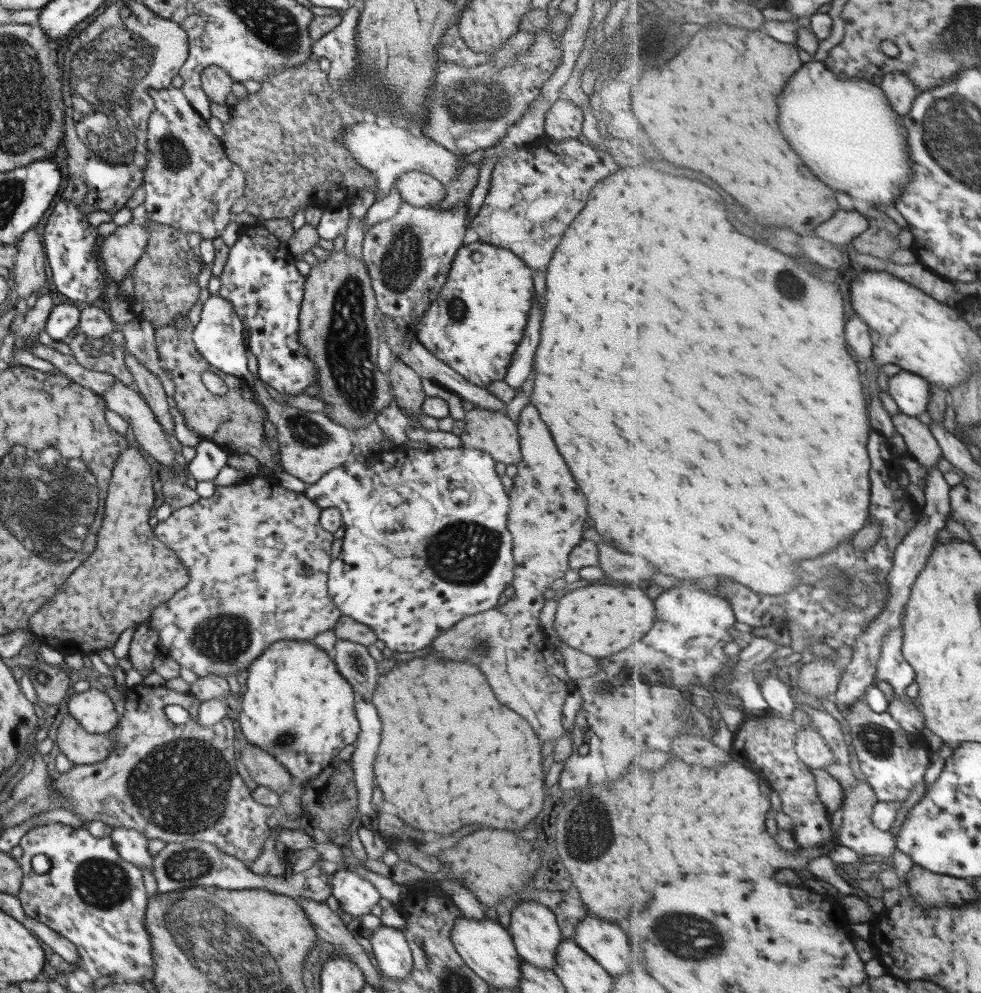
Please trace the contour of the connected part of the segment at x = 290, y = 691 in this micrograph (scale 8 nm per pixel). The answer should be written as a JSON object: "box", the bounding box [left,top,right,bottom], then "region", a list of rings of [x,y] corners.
{"box":[238,640,359,784],"region":[[[282,640],[272,642],[267,648],[262,650],[262,653],[249,663],[249,666],[244,670],[245,691],[239,694],[238,715],[239,727],[243,733],[243,738],[254,747],[259,747],[263,752],[270,754],[279,764],[285,767],[285,770],[295,778],[299,778],[302,784],[310,778],[317,776],[319,772],[325,769],[329,764],[332,764],[333,757],[347,744],[351,744],[358,735],[359,728],[358,720],[354,713],[354,692],[349,684],[341,678],[336,669],[336,665],[332,660],[332,656],[324,653],[319,647],[316,647],[310,641],[292,641]]]}

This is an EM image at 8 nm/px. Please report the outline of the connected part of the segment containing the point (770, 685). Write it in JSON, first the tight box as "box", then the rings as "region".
{"box":[759,675,797,719],"region":[[[777,675],[768,676],[759,688],[770,709],[777,711],[780,717],[786,719],[792,717],[792,712],[797,706],[787,683]]]}

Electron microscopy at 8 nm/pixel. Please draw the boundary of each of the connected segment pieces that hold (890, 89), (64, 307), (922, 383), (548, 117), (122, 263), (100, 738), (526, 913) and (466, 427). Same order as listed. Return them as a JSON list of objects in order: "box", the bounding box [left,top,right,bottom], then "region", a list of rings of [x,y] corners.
[{"box":[881,74,918,114],"region":[[[887,74],[881,84],[882,90],[885,90],[887,98],[891,100],[891,106],[901,114],[909,114],[914,107],[915,100],[918,98],[918,87],[911,82],[907,74]]]},{"box":[44,301,80,341],"region":[[[55,301],[44,325],[44,331],[57,341],[65,341],[77,328],[80,307]]]},{"box":[889,369,932,417],"region":[[[901,369],[890,377],[889,392],[901,411],[915,417],[929,409],[932,386],[922,375]]]},{"box":[544,96,581,142],"region":[[[562,96],[545,112],[544,137],[557,142],[565,138],[577,139],[581,136],[581,121],[580,108]]]},{"box":[98,220,147,281],"region":[[[133,220],[120,226],[98,244],[98,261],[108,280],[122,281],[128,270],[137,262],[147,242],[144,226]]]},{"box":[55,714,112,765],"region":[[[69,714],[59,716],[60,722],[55,732],[55,744],[57,748],[63,753],[67,760],[74,765],[88,765],[94,762],[102,761],[112,749],[112,734],[105,732],[103,734],[93,734],[83,730],[82,726]]]},{"box":[506,901,562,970],"region":[[[521,901],[510,912],[509,926],[506,929],[512,938],[516,953],[521,959],[537,968],[552,970],[555,964],[555,951],[559,941],[562,940],[553,912],[537,901]]]},{"box":[461,407,520,465],"region":[[[473,407],[464,414],[461,446],[486,452],[494,462],[516,465],[520,459],[516,425],[505,412]]]}]

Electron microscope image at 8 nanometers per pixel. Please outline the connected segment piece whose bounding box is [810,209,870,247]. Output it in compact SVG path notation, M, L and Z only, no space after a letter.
M837 210L829 220L821 222L810 234L830 242L835 247L847 244L870 227L870 220L863 214L852 211Z

